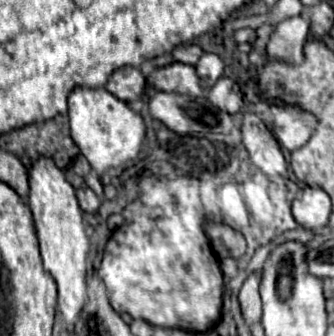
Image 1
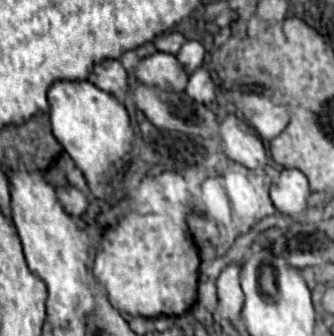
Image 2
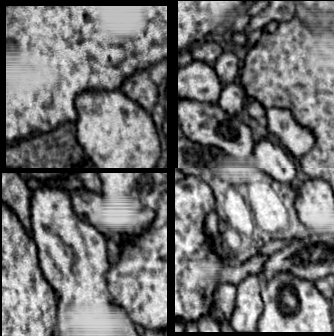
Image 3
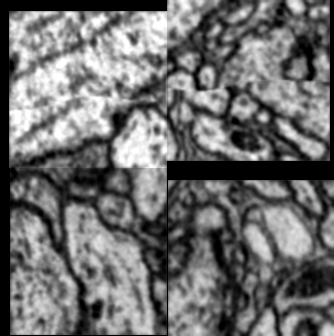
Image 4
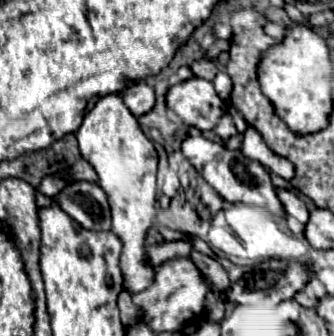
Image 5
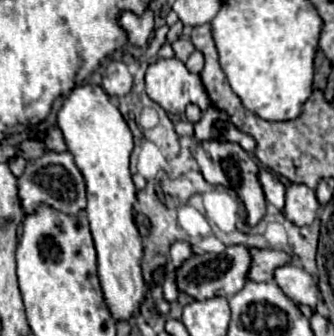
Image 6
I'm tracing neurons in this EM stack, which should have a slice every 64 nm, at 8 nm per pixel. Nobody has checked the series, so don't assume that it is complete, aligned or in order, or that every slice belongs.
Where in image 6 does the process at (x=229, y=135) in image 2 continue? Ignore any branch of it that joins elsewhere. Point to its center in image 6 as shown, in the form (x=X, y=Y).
(x=275, y=190)

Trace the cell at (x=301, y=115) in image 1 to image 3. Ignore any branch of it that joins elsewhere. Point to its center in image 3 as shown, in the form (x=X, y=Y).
(x=298, y=139)

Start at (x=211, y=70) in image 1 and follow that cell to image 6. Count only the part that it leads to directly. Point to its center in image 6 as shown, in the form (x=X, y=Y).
(x=195, y=63)

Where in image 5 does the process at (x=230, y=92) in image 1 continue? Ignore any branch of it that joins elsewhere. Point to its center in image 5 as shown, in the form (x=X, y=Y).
(x=226, y=128)

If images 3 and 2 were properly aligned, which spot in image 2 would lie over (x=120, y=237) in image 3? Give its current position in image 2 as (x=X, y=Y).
(x=104, y=227)

